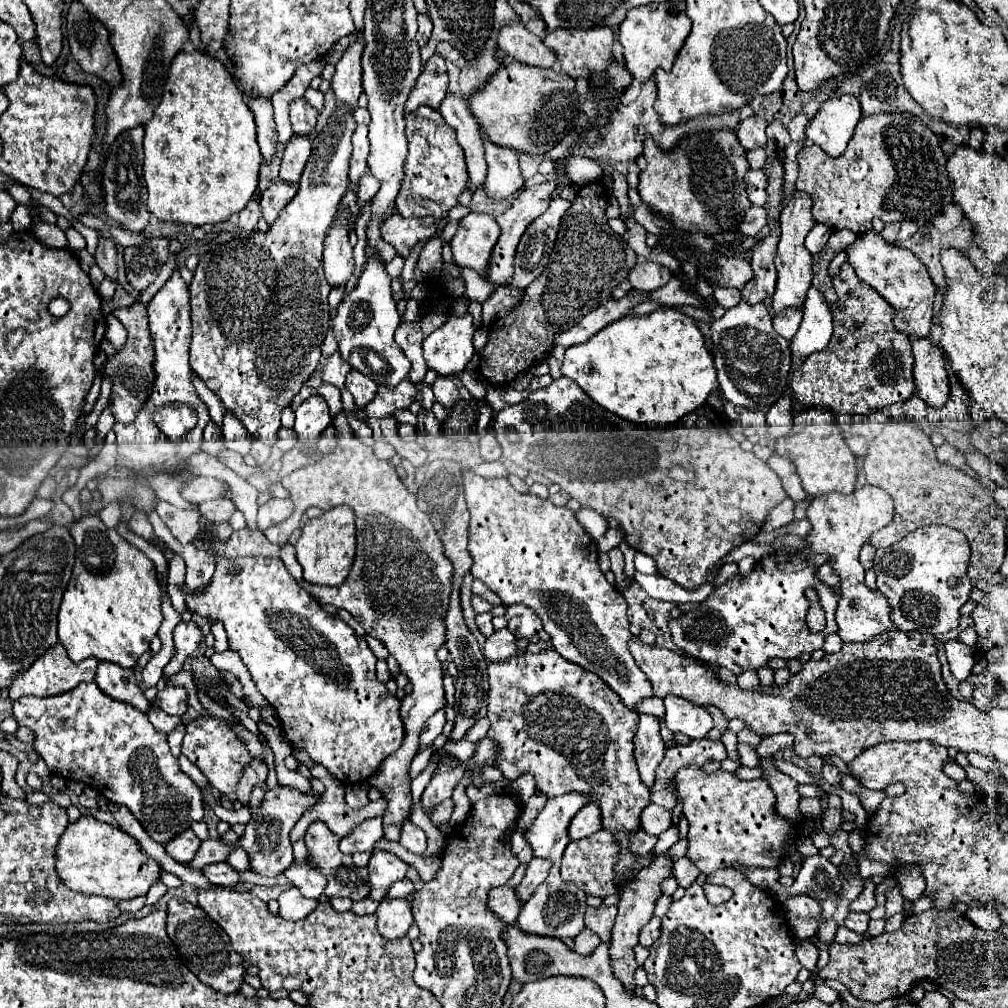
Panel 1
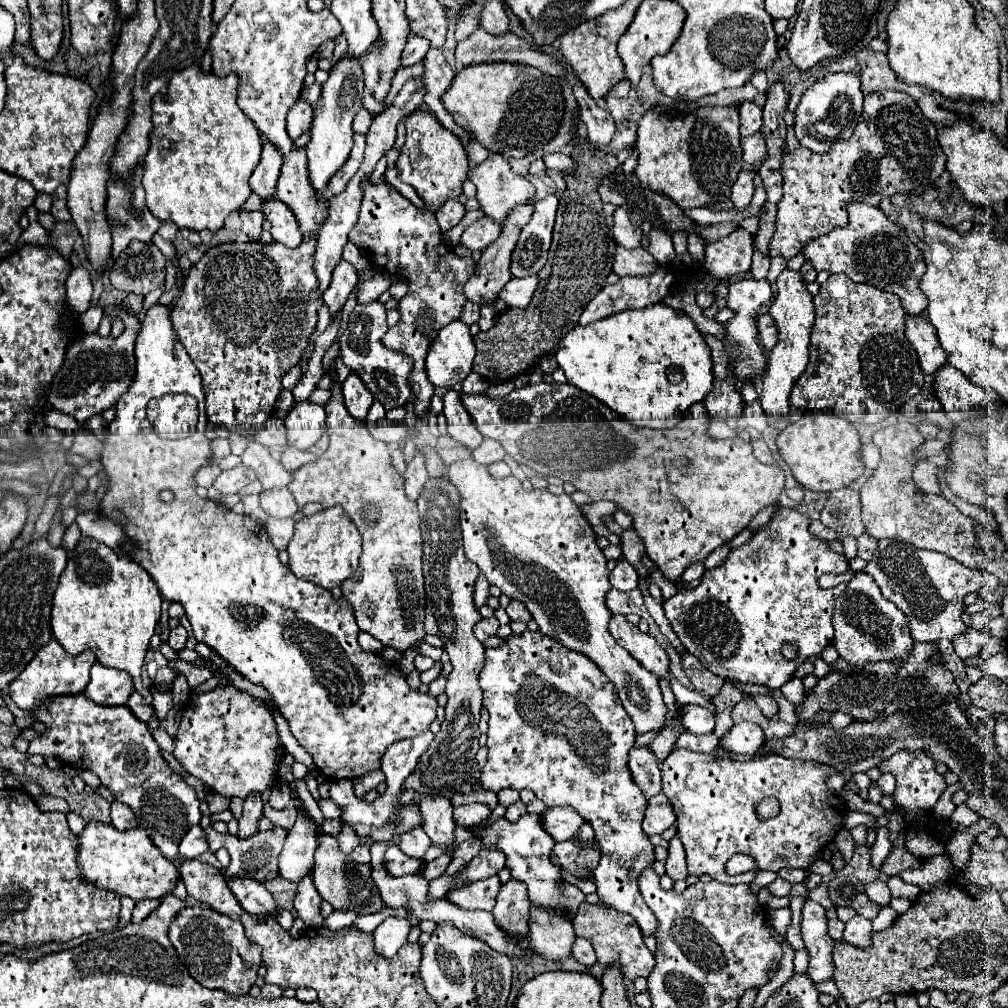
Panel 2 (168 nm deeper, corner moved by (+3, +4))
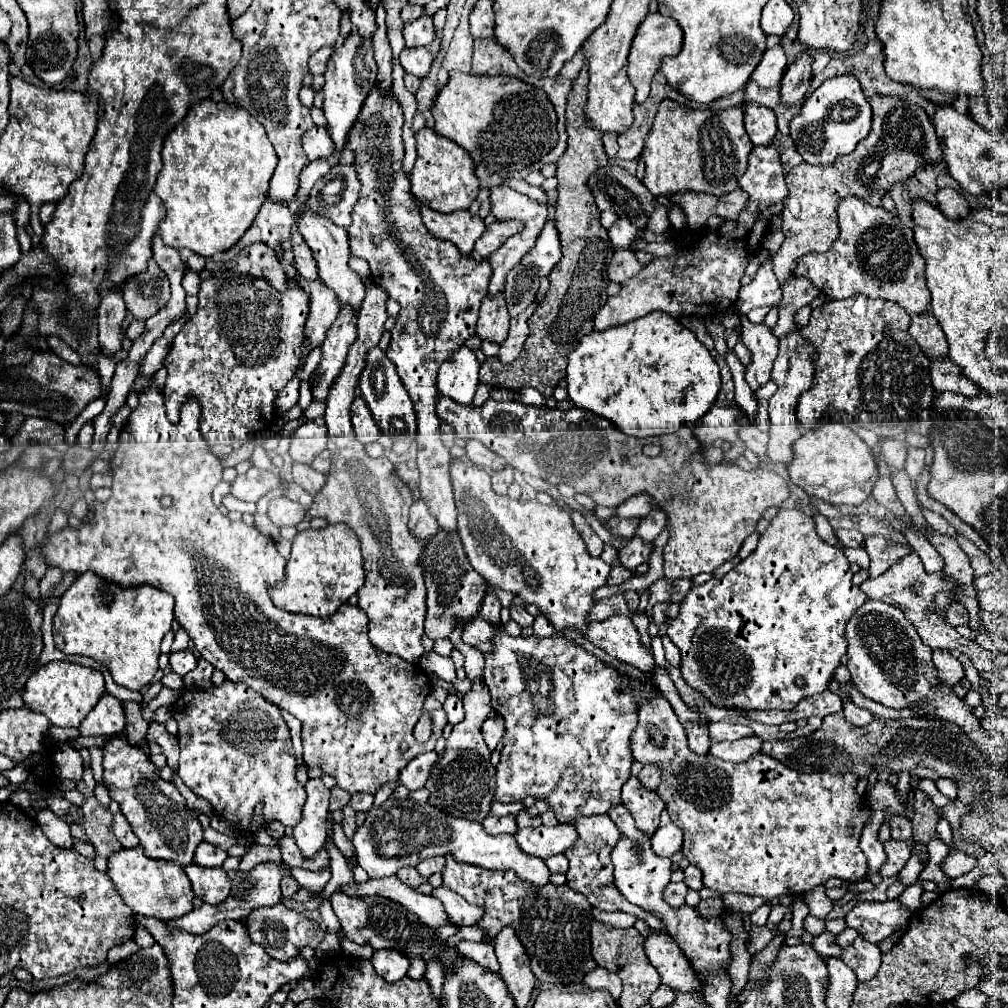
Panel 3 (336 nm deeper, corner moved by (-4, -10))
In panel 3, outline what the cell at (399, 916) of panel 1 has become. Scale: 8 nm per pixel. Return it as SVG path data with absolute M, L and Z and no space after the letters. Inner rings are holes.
M376 950L370 958L374 970L384 976L386 982L398 982L406 976L410 960L396 950Z

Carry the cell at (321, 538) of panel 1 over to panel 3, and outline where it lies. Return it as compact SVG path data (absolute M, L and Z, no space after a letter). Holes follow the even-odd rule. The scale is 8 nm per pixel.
M330 524L322 530L302 530L292 540L292 552L286 560L284 580L270 584L270 598L274 606L290 614L330 616L340 604L348 602L364 584L364 566L360 556L360 542L346 524Z

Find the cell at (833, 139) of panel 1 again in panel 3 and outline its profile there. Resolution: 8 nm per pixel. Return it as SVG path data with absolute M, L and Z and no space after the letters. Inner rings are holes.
M842 74L842 76L834 76L834 78L824 80L812 92L812 96L806 98L800 112L790 122L790 136L794 138L794 146L806 162L810 162L810 164L832 164L836 160L836 156L850 154L856 148L856 144L868 136L870 120L872 120L872 110L870 110L866 96L862 94L860 82L852 74Z

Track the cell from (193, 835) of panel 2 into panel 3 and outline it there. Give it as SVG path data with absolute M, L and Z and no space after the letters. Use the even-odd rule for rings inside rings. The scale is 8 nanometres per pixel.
M202 842L196 850L196 856L194 856L194 862L198 866L204 866L204 868L214 868L214 866L222 866L222 862L228 858L228 852L218 848L218 846L212 846L208 842Z

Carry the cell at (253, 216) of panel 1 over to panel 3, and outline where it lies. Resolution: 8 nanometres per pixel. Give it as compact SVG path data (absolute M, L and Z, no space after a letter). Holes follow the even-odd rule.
M256 242L250 246L250 276L254 278L266 278L266 282L270 282L270 286L274 286L278 292L286 290L286 276L284 270L274 254L274 250L270 250L266 244Z

